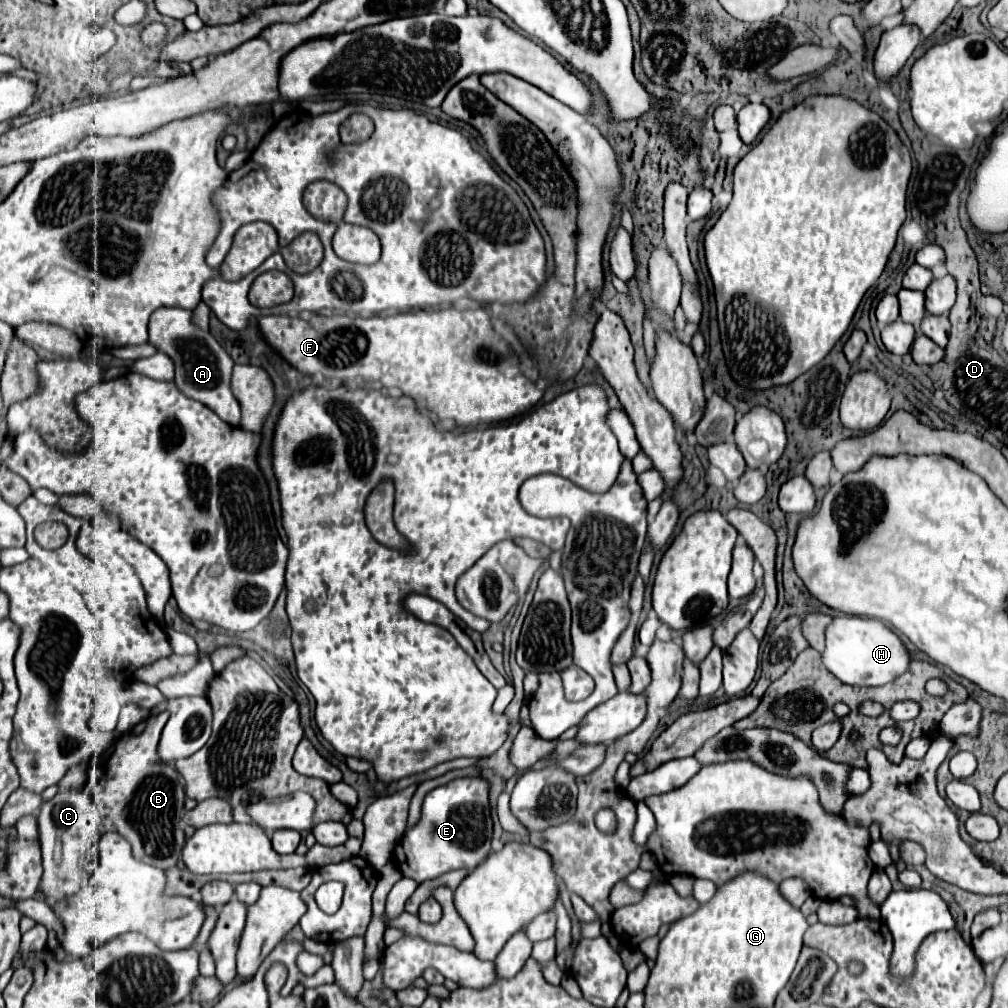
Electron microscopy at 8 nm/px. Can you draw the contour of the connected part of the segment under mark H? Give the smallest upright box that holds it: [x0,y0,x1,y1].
[820,615,908,687]

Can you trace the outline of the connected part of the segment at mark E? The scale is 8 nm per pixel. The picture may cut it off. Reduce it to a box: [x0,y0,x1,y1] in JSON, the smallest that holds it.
[398,779,492,883]

